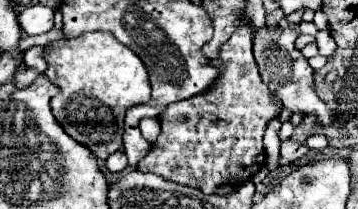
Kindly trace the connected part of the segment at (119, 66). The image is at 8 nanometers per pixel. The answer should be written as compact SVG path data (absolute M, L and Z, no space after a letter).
M87 32L73 40L57 40L45 48L47 70L61 92L51 98L51 110L63 130L87 146L97 160L107 160L121 148L123 118L127 108L145 104L151 96L145 64L127 46L107 32Z

